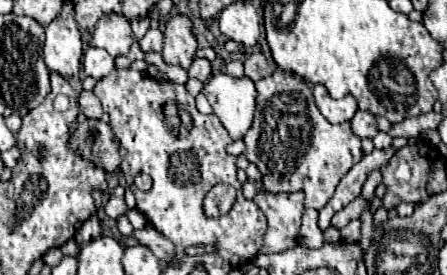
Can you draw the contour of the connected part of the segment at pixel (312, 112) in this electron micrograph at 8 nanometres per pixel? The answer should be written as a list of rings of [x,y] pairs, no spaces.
[[[274,71],[270,77],[256,81],[256,89],[258,97],[256,97],[254,125],[250,127],[250,133],[246,133],[244,137],[248,161],[260,167],[266,191],[270,193],[304,191],[306,193],[304,205],[320,211],[334,195],[334,189],[340,183],[340,179],[362,159],[360,139],[352,133],[350,123],[340,123],[340,125],[328,123],[314,103],[312,89],[306,85],[306,81],[302,81],[292,73]]]

